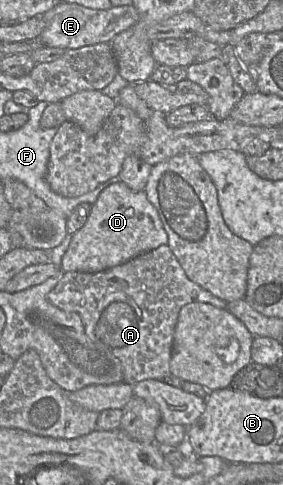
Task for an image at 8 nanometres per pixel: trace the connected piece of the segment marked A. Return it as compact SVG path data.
M167 244L105 271L65 272L47 299L65 312L79 314L88 338L119 359L123 382L132 386L146 379L165 381L171 375L174 333L184 305L204 302L227 308L226 301L188 278Z

